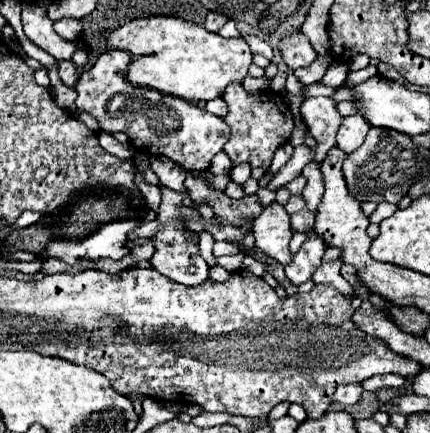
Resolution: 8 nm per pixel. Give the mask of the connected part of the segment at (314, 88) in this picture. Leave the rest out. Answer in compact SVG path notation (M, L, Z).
M316 82L316 84L312 84L312 86L306 88L306 94L308 96L334 96L334 92L336 92L336 88L326 86L322 82Z

